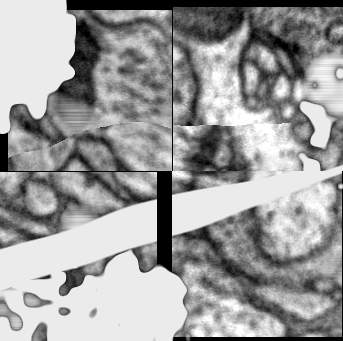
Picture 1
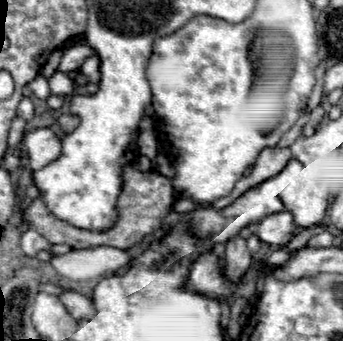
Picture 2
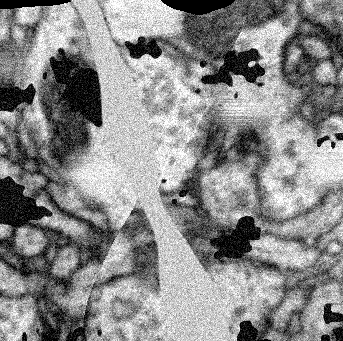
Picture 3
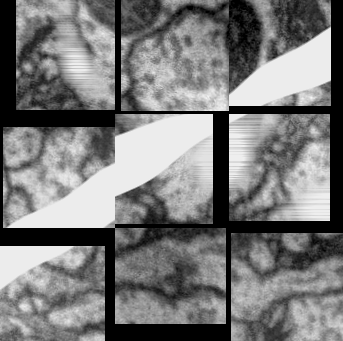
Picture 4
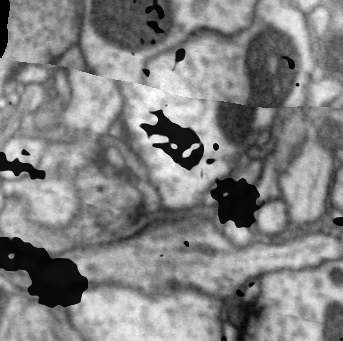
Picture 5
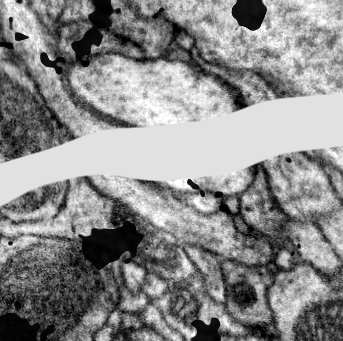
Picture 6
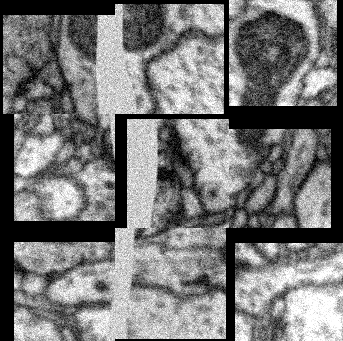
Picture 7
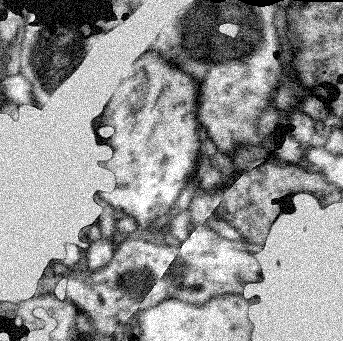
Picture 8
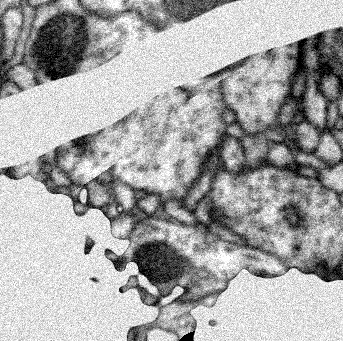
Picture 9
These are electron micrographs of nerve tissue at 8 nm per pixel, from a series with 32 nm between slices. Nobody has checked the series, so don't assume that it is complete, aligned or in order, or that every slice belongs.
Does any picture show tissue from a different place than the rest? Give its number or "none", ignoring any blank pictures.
6

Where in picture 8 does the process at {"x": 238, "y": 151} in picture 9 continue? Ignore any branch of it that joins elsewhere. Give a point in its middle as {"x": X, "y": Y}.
{"x": 211, "y": 179}

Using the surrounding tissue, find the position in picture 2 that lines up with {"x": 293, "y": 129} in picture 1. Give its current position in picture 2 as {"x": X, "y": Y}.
{"x": 76, "y": 119}

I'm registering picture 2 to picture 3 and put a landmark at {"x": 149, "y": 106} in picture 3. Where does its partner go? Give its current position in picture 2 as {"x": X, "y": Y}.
{"x": 222, "y": 86}

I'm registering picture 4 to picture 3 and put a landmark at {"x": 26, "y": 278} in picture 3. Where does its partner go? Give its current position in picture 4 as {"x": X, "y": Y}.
{"x": 300, "y": 276}

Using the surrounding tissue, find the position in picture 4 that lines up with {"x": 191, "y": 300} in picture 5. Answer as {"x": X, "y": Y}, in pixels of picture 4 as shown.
{"x": 212, "y": 306}

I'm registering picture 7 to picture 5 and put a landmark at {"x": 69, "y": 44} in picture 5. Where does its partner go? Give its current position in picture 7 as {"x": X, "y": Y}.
{"x": 48, "y": 57}

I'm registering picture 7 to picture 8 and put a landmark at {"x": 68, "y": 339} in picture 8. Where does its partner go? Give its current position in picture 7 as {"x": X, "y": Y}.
{"x": 289, "y": 324}

